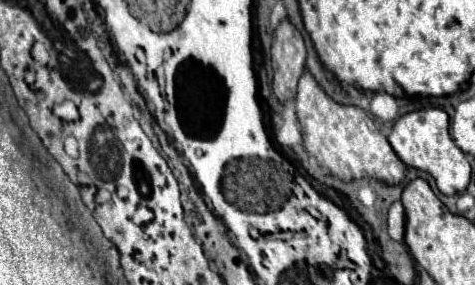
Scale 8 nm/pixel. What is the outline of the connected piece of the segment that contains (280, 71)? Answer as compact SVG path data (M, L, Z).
M284 18L274 30L272 42L272 66L274 80L272 88L280 102L292 100L296 92L296 84L304 72L306 62L306 46L302 34Z

